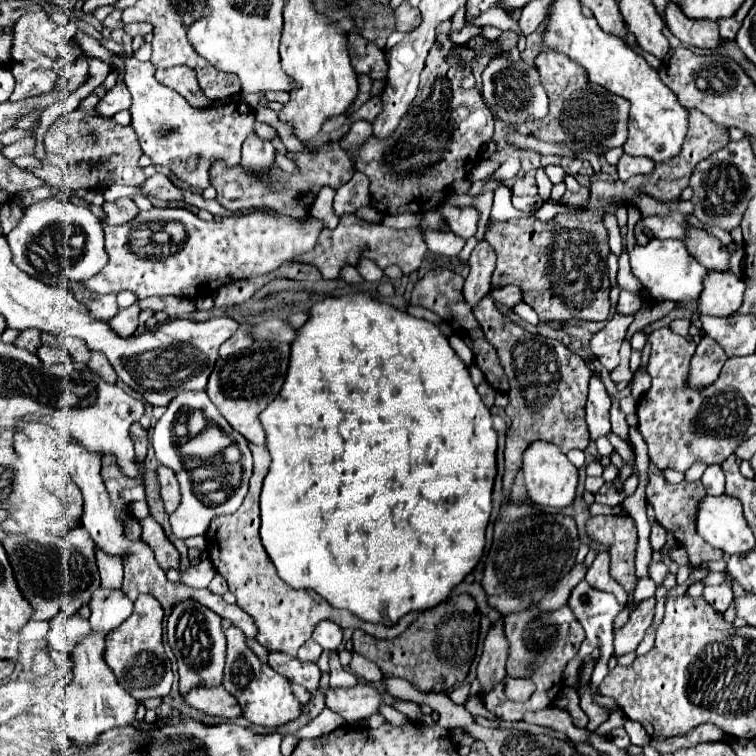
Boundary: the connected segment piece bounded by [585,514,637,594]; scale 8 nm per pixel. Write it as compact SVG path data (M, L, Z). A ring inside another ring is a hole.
M593 516L585 524L587 536L607 546L611 556L611 576L625 588L627 594L637 586L635 576L635 552L637 552L637 528L631 516Z

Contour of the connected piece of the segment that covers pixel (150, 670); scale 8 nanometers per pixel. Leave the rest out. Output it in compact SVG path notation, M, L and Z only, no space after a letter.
M139 596L133 606L133 614L115 630L107 634L107 648L105 648L105 662L113 668L113 674L117 676L119 684L135 698L135 700L147 700L147 698L163 698L171 690L173 674L171 664L165 656L165 648L161 642L161 628L163 622L163 608L157 604L153 596Z

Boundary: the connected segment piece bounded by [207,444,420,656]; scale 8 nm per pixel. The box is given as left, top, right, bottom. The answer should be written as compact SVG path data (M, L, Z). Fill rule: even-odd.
M249 444L249 448L251 448L253 460L255 460L253 476L249 480L249 494L245 496L241 508L235 514L217 516L211 522L211 526L207 530L207 552L211 556L215 570L227 580L229 592L235 594L237 604L249 616L253 616L253 620L259 628L257 642L261 646L265 646L269 652L281 652L287 656L297 656L299 646L303 646L311 638L315 624L321 620L331 620L331 622L339 624L341 628L361 628L375 638L395 638L397 634L401 634L420 615L420 612L405 614L393 626L365 622L365 620L357 618L355 614L351 614L349 610L333 608L327 600L317 596L317 592L305 594L303 590L289 588L289 584L285 584L277 576L277 570L275 570L273 562L269 560L267 552L261 544L261 538L259 538L259 492L261 492L261 482L267 474L271 458L269 458L269 452L265 446Z

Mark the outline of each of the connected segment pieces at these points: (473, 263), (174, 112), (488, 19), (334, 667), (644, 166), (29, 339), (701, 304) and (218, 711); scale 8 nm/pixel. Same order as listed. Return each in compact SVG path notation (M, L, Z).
M487 240L479 242L477 248L471 252L471 256L469 256L471 272L469 272L469 276L465 280L465 288L463 288L463 296L471 306L475 306L489 292L495 262L497 262L497 254Z
M121 56L123 60L123 82L131 92L133 104L131 128L139 138L141 150L151 158L155 166L169 168L179 180L191 188L205 190L209 186L209 168L221 160L229 168L241 160L241 144L251 136L255 114L247 102L229 102L223 106L193 108L175 90L155 80L155 66L151 62L139 62L135 56Z
M499 10L499 12L483 12L481 16L477 16L477 18L471 18L469 22L471 22L471 24L475 24L475 26L491 24L491 26L497 27L502 31L512 30L519 36L521 35L518 23L514 20L511 20L511 16L503 14L501 10Z
M337 654L331 656L331 672L329 674L331 674L331 686L333 688L353 688L359 682L359 678L355 674L349 674L341 668Z
M623 154L617 162L617 170L619 170L619 178L621 180L629 180L631 176L637 176L637 174L649 174L653 172L655 168L655 162L645 158L645 156L629 156L629 154Z
M25 330L25 332L21 332L21 334L17 336L15 344L21 346L21 348L25 348L25 350L31 350L31 352L35 354L35 352L37 352L37 346L41 346L39 334L41 334L41 332L37 332L37 330Z
M709 272L703 280L703 292L697 300L697 312L709 316L729 316L743 300L743 278L729 272Z
M223 686L219 688L193 688L189 694L185 694L185 702L197 710L203 710L211 716L221 718L237 718L243 716L241 706L229 692L225 692Z

